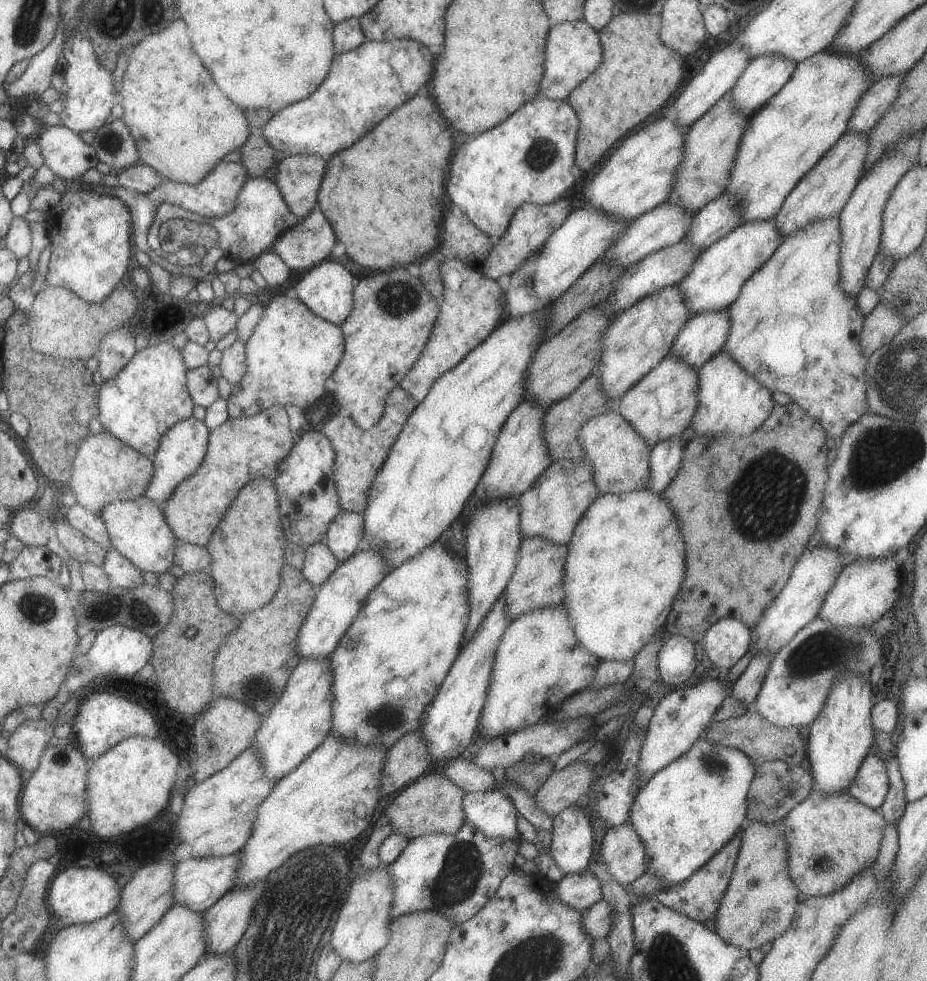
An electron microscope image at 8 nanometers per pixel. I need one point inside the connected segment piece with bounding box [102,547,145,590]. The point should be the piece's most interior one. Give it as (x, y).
(122, 573)

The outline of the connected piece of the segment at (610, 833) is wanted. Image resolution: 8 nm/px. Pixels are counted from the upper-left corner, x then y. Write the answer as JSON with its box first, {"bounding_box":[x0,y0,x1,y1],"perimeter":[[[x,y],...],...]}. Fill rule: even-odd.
{"bounding_box":[601,825,647,886],"perimeter":[[[634,825],[610,826],[601,841],[601,857],[608,872],[623,886],[631,885],[647,873],[647,854]]]}

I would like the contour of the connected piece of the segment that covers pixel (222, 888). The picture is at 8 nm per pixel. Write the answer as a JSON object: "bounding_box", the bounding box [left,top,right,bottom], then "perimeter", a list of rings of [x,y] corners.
{"bounding_box":[171,843,243,913],"perimeter":[[[181,843],[171,854],[175,856],[175,904],[183,904],[192,911],[202,913],[237,886],[237,872],[243,856],[238,851],[223,857],[196,858],[191,851],[190,845]]]}

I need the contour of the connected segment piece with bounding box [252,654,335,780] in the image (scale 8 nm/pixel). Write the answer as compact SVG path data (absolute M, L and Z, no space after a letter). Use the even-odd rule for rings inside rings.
M331 654L320 659L310 657L302 659L292 671L287 687L281 694L280 700L272 710L261 720L261 727L255 734L254 745L262 755L262 764L267 777L278 779L292 772L333 730L333 670Z

